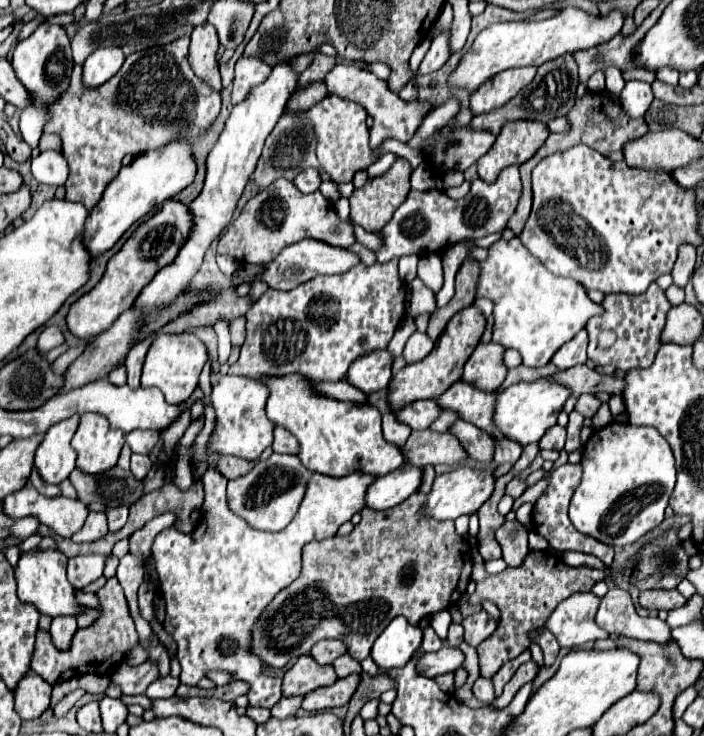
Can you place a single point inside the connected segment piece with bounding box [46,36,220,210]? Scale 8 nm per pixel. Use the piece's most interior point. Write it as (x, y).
(155, 97)

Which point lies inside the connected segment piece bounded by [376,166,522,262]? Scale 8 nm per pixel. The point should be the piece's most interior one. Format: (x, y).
(426, 222)

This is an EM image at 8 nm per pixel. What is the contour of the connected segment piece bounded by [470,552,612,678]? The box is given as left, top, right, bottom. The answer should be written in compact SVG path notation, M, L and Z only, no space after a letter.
M530 552L520 568L506 568L500 574L488 574L484 570L484 564L480 562L480 556L474 556L472 580L476 582L476 592L470 596L470 602L480 604L482 600L492 600L500 610L500 622L496 632L476 648L480 658L480 676L492 678L500 670L500 666L520 656L524 650L530 648L530 644L538 644L544 652L544 666L546 668L552 666L560 650L556 638L548 630L542 630L536 636L530 636L530 632L544 628L548 616L562 600L566 600L576 592L590 592L596 582L606 578L612 578L612 568L606 570L598 570L592 566L570 568L558 556L548 552Z

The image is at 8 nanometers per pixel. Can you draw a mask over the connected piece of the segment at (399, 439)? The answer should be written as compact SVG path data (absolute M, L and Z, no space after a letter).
M386 412L382 416L382 432L384 438L396 446L402 446L410 436L410 428L404 424L398 424L392 412Z

